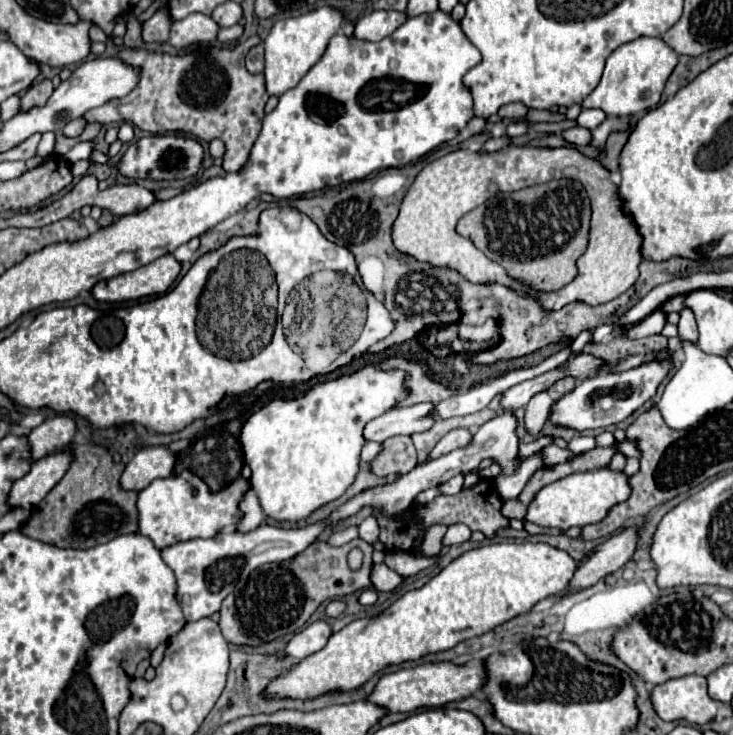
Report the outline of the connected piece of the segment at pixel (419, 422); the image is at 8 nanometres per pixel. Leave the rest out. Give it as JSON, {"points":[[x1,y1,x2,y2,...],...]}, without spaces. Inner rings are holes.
{"points":[[435,402,393,408,389,410,389,414,383,414,381,418,375,418,373,422,369,422,369,426,365,426,365,438,383,442,397,434,413,436,417,432,425,432,435,424,435,418,431,418,433,408]]}

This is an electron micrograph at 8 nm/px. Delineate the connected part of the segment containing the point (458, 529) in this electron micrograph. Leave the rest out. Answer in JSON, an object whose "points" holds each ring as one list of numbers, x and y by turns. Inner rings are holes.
{"points":[[453,524,447,528,447,534,443,536,443,546,453,546,453,544,461,544,467,542,471,538,471,530,465,524]]}

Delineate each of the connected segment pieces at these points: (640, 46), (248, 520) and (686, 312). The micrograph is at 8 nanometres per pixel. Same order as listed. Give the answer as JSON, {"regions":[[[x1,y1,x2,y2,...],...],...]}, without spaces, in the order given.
{"regions":[[[637,38,619,46,605,64,599,86,583,100,583,108,601,108,607,116,631,116,659,104,665,82,677,66,677,52,661,38]],[[249,490,249,492,243,496,243,500,241,500,239,508,241,508,241,512,243,512,243,518,239,520,239,526,237,526,237,528,239,528,239,532,255,530,255,528,261,524,263,510,261,510,259,500,257,500,257,496,255,496,255,492,253,492,253,490]],[[685,306,685,308,679,312,679,316,681,316,681,318,679,318,679,324,677,324,677,328,679,328,679,338,697,344,697,322,695,322,695,316,693,316,691,308]]]}

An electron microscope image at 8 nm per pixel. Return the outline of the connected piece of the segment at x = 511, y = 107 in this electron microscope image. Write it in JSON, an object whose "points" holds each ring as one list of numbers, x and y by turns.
{"points":[[513,102,513,104,507,104,507,106,499,108,501,118,521,118,527,112,529,112,529,108,523,102]]}

